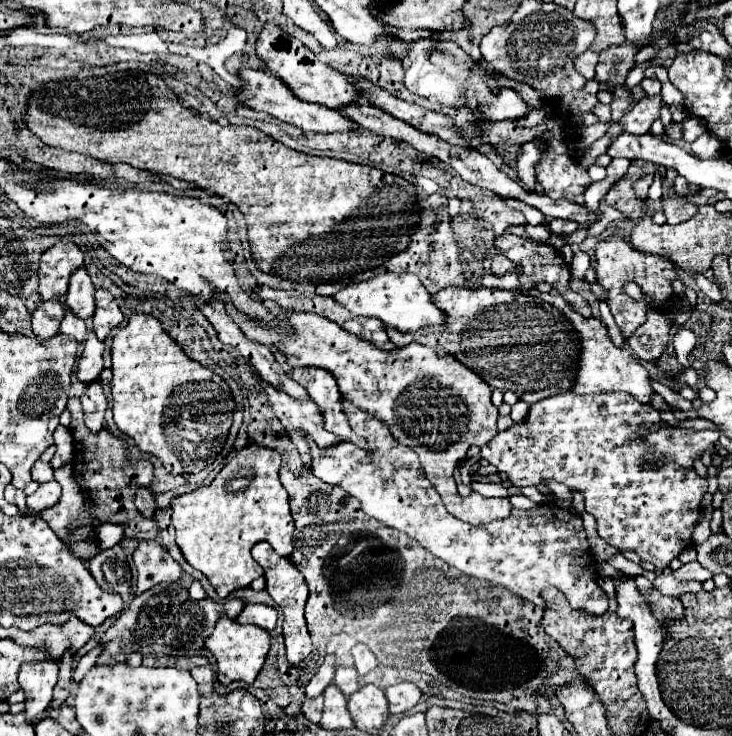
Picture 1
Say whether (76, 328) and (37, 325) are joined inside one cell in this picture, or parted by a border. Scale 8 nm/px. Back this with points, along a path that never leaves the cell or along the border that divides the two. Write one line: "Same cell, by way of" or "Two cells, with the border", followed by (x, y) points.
Two cells, with the border (59, 333), (59, 327), (62, 323), (62, 320), (64, 319), (65, 314), (64, 307), (62, 306), (60, 298)

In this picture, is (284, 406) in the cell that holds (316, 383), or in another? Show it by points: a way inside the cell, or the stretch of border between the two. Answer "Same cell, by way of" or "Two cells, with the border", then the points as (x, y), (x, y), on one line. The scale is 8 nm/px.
Two cells, with the border (309, 399), (312, 399), (318, 405), (326, 430), (341, 436), (343, 441)

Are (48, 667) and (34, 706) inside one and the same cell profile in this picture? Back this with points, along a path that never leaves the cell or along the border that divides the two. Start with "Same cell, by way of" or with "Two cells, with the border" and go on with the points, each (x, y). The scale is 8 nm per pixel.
Same cell, by way of (40, 704)

